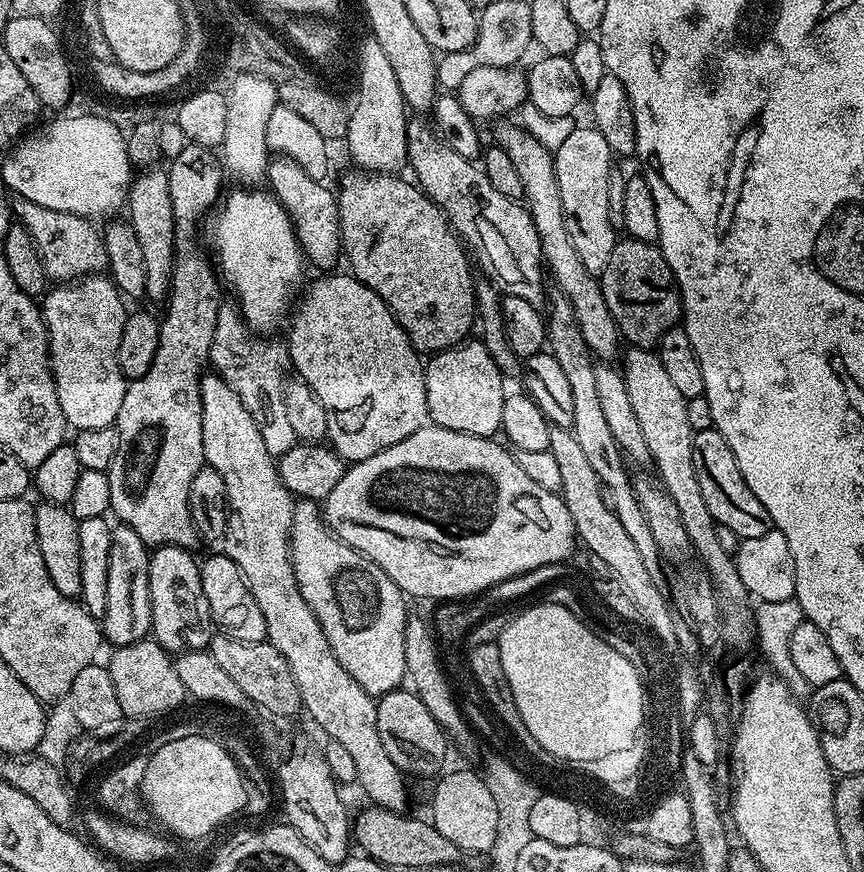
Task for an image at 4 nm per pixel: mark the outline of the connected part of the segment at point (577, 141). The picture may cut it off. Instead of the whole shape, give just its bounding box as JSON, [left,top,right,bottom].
[554,126,618,274]

